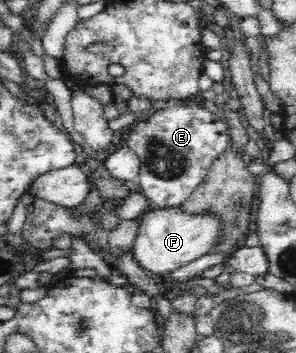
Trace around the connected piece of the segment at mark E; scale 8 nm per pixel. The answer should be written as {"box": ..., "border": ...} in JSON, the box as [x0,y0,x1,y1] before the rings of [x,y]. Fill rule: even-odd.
{"box":[123,102,230,208],"border":[[[168,102],[168,106],[152,113],[148,118],[137,120],[124,136],[123,143],[136,152],[141,161],[136,180],[147,197],[151,208],[179,207],[187,202],[190,194],[200,185],[208,167],[226,148],[230,148],[229,129],[218,114],[195,103]]]}

